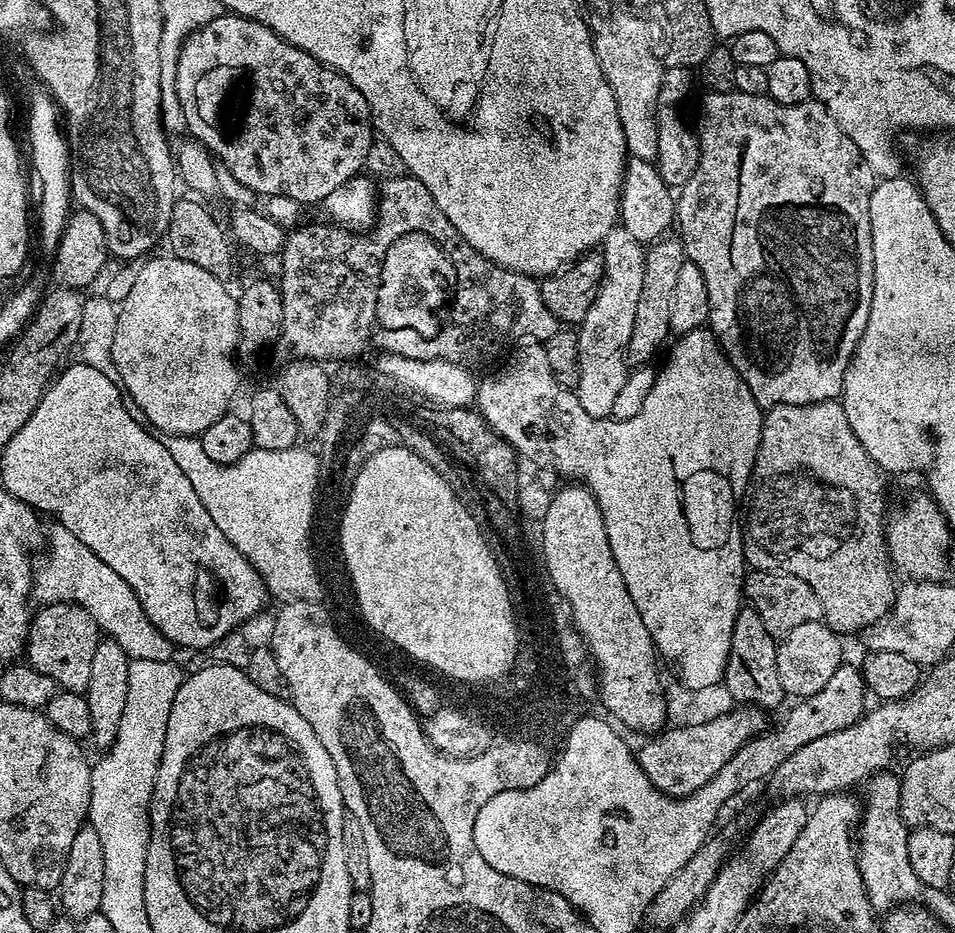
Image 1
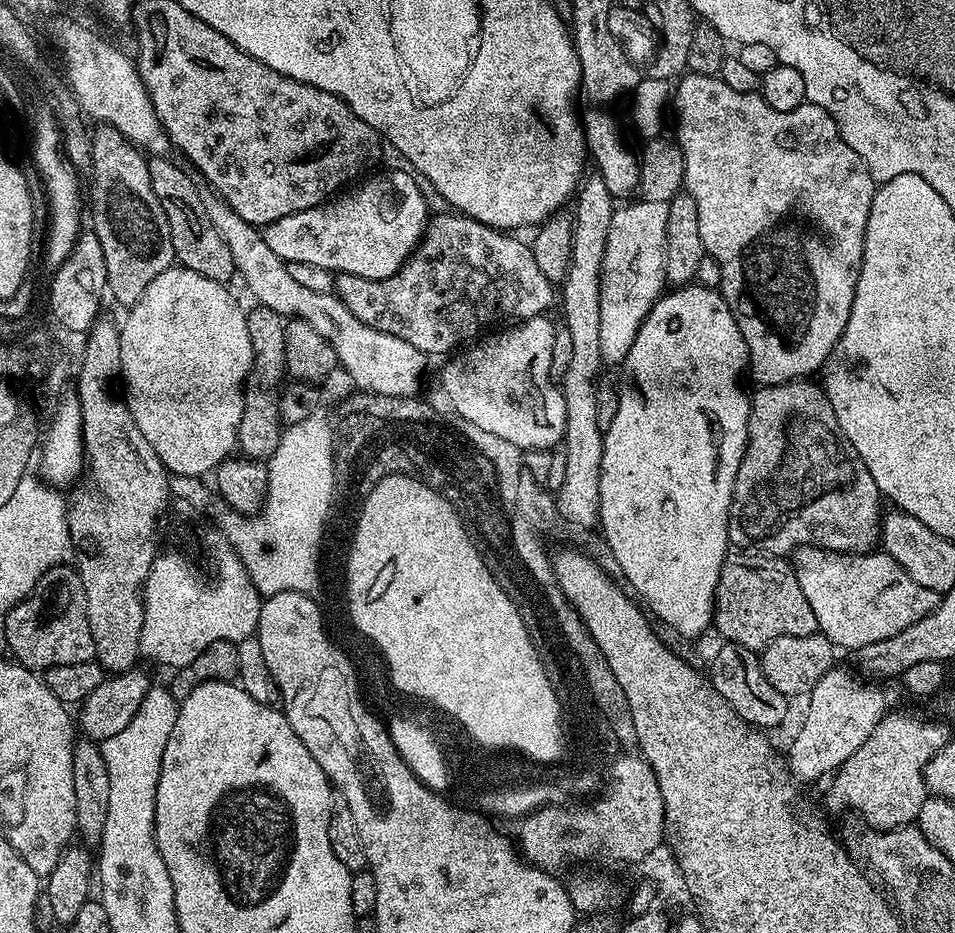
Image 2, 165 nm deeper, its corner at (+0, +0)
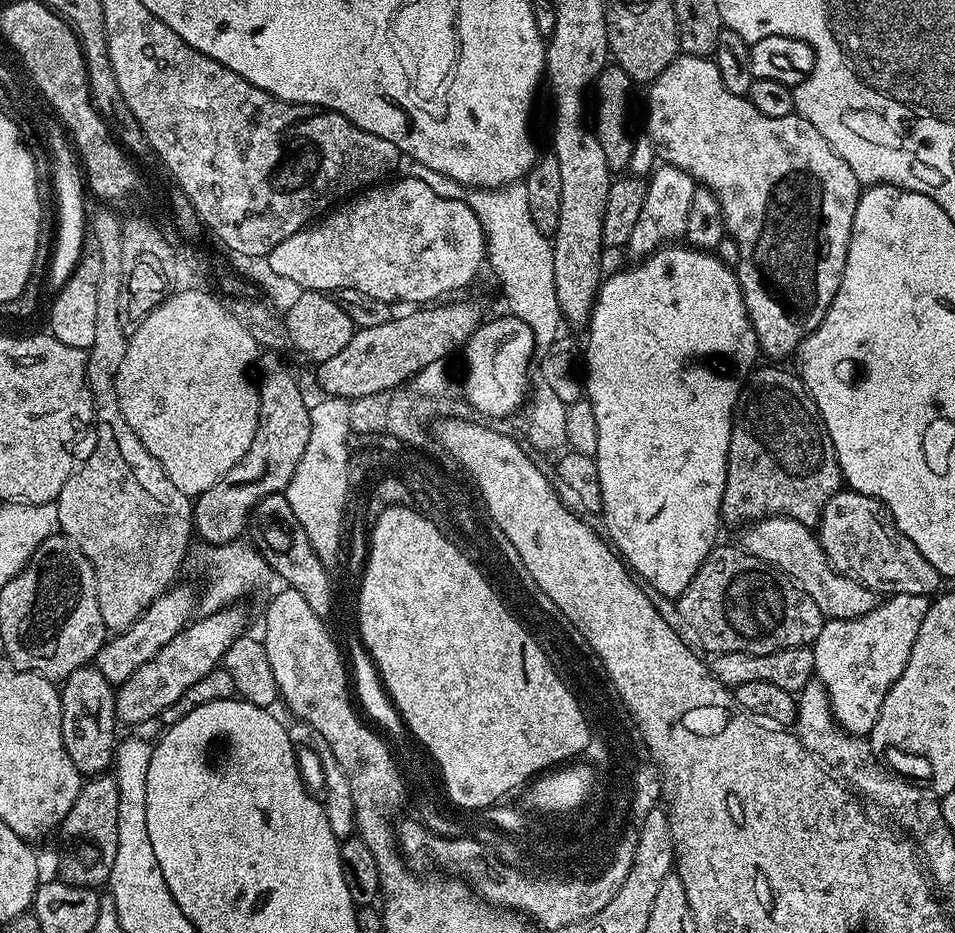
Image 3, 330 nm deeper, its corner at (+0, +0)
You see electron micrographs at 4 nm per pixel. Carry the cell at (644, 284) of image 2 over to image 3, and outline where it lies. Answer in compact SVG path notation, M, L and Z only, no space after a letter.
M661 163L660 169L653 176L647 177L648 189L646 202L642 202L642 211L638 214L638 223L630 233L626 252L635 258L643 258L656 249L679 241L686 230L686 217L690 215L690 201L698 187L695 180L686 170L678 170L672 164Z

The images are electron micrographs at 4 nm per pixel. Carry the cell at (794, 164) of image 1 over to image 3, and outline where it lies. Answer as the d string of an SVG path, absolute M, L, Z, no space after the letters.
M683 54L677 55L674 62L670 62L670 66L666 66L666 70L662 70L662 74L658 74L658 78L654 78L652 83L647 85L646 92L648 92L648 140L652 143L652 148L661 157L659 158L663 163L672 164L678 170L686 170L686 174L690 174L697 185L710 189L718 198L718 202L722 206L722 218L724 219L724 230L727 235L734 238L734 242L738 242L738 262L734 269L740 289L742 290L742 298L746 302L746 310L748 317L752 323L752 328L756 331L756 343L759 351L764 352L768 356L788 356L799 349L800 343L809 336L816 327L822 322L822 318L826 318L826 310L830 310L830 302L834 302L834 294L838 294L838 286L842 282L842 274L846 266L846 254L850 246L850 234L854 226L854 210L858 208L860 201L860 193L862 185L859 177L854 174L854 170L850 170L848 163L843 160L838 153L830 146L830 142L826 142L826 138L822 138L822 134L818 134L818 130L814 130L814 126L810 126L810 122L806 122L806 118L797 116L795 114L787 116L786 118L766 118L766 114L762 114L758 110L754 110L754 106L748 100L747 96L739 96L738 94L730 94L730 90L726 90L726 86L722 82L722 74L718 74L718 66L715 59L707 56L685 56Z

